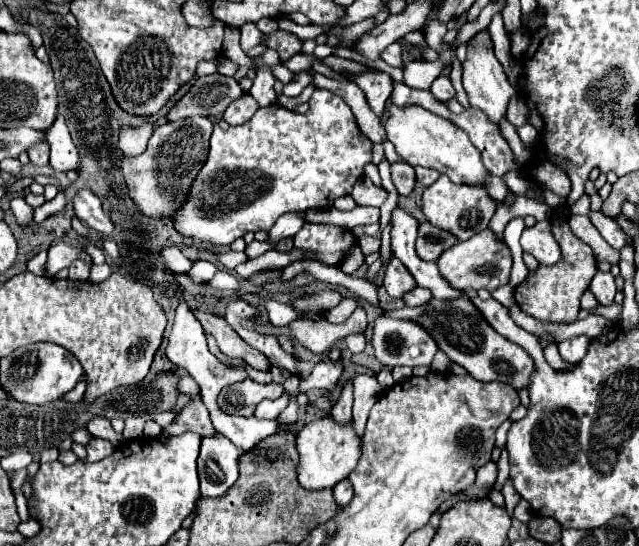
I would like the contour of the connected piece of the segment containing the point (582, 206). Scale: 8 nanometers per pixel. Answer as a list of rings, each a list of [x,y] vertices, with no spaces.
[[[587,195],[579,197],[573,205],[571,205],[571,213],[577,213],[577,215],[591,215],[591,201]]]

